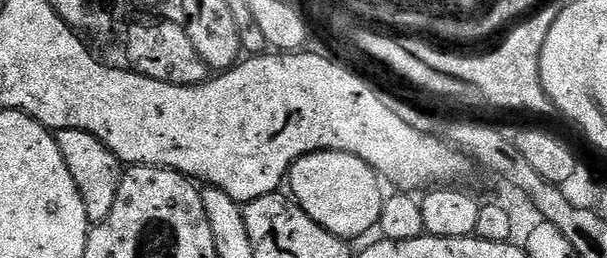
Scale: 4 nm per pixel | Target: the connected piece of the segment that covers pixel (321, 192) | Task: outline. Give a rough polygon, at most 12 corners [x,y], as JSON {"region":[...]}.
{"region":[[310,152],[289,195],[333,236],[378,228],[383,181],[347,152]]}

